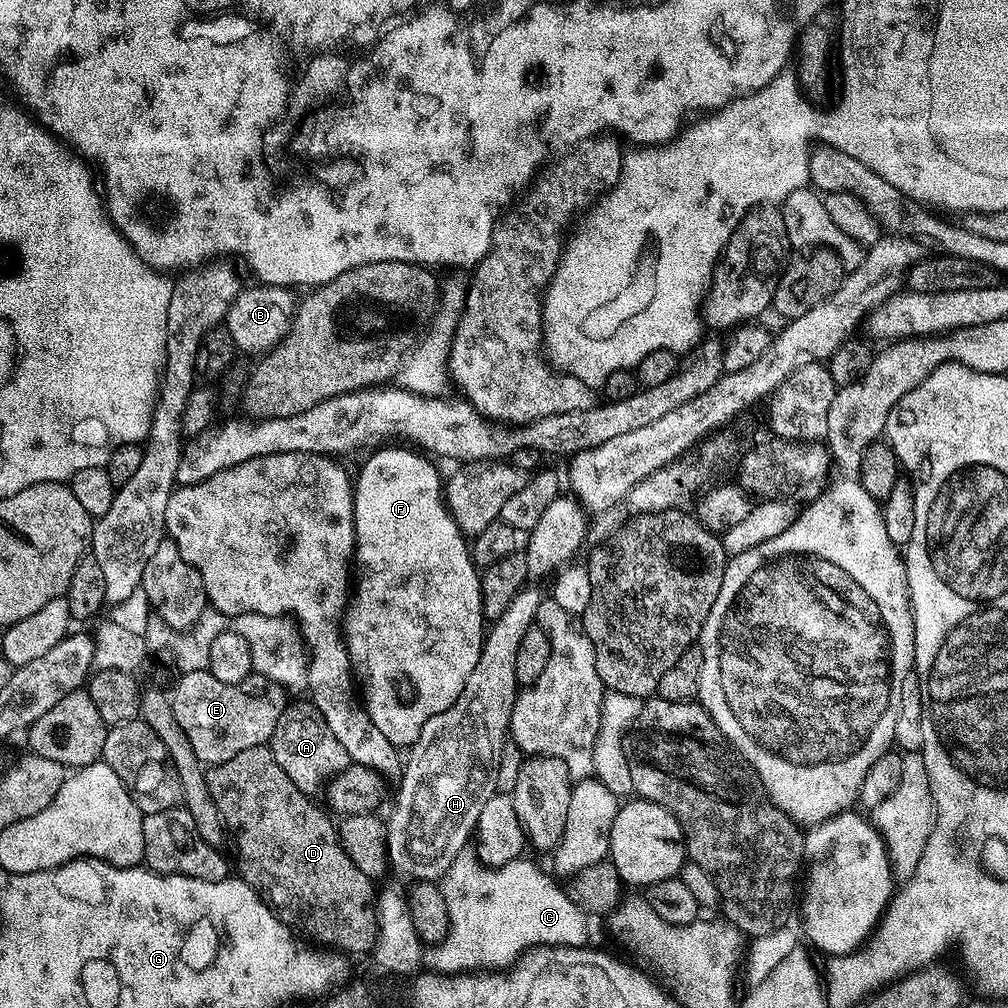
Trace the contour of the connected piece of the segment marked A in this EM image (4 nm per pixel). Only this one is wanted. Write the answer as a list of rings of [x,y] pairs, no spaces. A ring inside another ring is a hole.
[[[311,702],[289,703],[278,718],[278,726],[274,726],[270,747],[274,754],[274,762],[278,762],[282,770],[286,770],[286,778],[290,778],[290,782],[294,782],[294,786],[298,786],[298,790],[306,794],[319,793],[326,782],[342,770],[346,770],[350,762],[342,742],[334,738],[330,726],[326,726],[326,718]]]

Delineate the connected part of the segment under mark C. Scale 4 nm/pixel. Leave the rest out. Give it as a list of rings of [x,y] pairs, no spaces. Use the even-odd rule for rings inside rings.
[[[465,850],[458,854],[458,858],[454,858],[454,862],[450,862],[450,866],[446,870],[446,874],[439,881],[438,887],[441,894],[446,898],[446,910],[450,910],[450,930],[448,936],[431,949],[432,953],[425,955],[422,960],[423,967],[435,972],[443,972],[445,974],[463,974],[473,972],[475,970],[502,970],[507,966],[511,966],[524,955],[530,948],[539,948],[542,944],[566,944],[575,948],[583,948],[589,943],[588,940],[588,921],[589,917],[585,911],[573,902],[568,896],[567,891],[562,887],[559,888],[542,869],[536,864],[531,864],[527,858],[512,860],[508,864],[499,866],[489,866],[481,861],[479,855],[475,851]]]

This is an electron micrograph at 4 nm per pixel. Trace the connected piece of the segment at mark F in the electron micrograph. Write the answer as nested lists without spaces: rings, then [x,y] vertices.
[[[380,448],[360,468],[360,473],[354,476],[354,491],[352,494],[352,521],[356,531],[356,546],[354,549],[355,563],[360,563],[360,577],[355,577],[354,587],[350,592],[347,609],[342,621],[344,643],[348,645],[348,657],[352,663],[355,679],[358,681],[358,692],[362,697],[368,717],[386,734],[386,738],[397,746],[411,746],[422,734],[422,726],[430,716],[442,714],[462,694],[466,686],[466,678],[478,666],[478,654],[482,654],[486,621],[482,610],[482,594],[480,593],[480,577],[475,564],[472,563],[472,553],[469,541],[466,539],[442,499],[442,476],[436,473],[436,468],[427,460],[427,455],[419,451],[411,452],[408,448]]]

